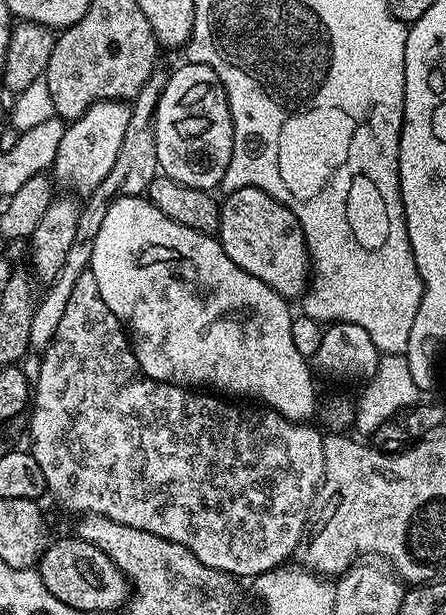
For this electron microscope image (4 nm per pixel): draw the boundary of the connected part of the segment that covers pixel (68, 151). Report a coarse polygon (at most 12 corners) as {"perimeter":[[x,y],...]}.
{"perimeter":[[127,102],[94,103],[65,126],[53,180],[87,195],[110,173]]}

